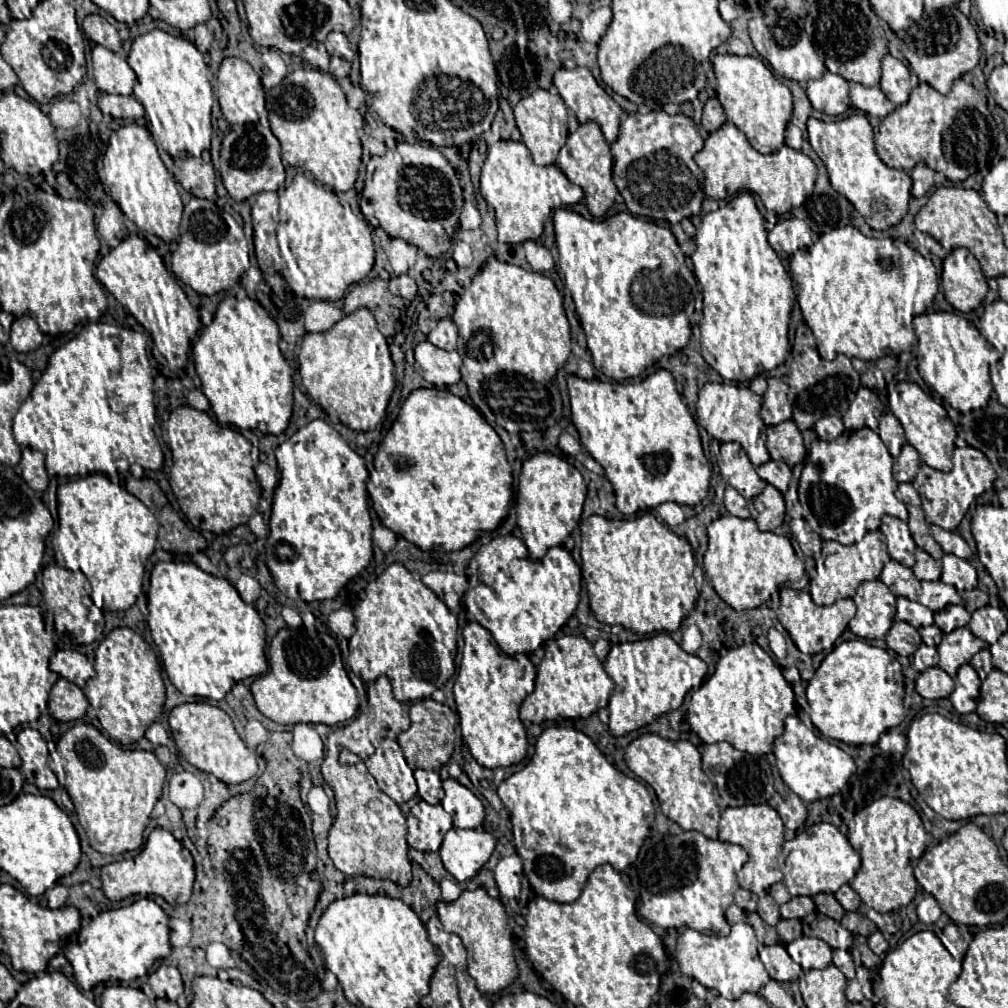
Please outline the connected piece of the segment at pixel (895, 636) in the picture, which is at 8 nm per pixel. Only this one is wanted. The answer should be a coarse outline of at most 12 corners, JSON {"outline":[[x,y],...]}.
{"outline":[[896,620],[886,644],[900,656],[912,656],[922,644],[914,626]]}

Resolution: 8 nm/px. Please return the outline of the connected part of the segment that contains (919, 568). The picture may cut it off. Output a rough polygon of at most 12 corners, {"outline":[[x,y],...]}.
{"outline":[[916,550],[912,570],[918,580],[940,580],[942,566]]}

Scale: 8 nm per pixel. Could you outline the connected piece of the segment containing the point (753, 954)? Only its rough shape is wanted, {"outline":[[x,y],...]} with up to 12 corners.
{"outline":[[688,928],[674,958],[682,974],[728,1000],[770,980],[754,930]]}

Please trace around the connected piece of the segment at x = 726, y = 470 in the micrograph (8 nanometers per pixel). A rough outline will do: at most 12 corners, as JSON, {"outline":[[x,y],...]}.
{"outline":[[738,442],[722,444],[722,478],[746,500],[758,496],[760,480]]}

